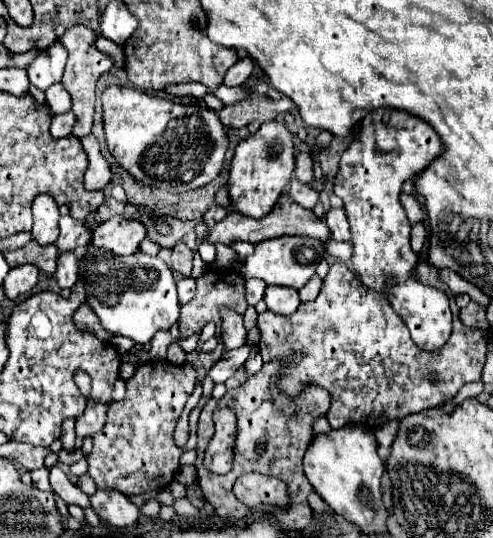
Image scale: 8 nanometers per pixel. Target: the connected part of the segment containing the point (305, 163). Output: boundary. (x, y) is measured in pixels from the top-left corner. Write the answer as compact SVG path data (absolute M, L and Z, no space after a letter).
M307 151L299 153L299 157L297 157L295 177L297 177L301 183L307 183L307 185L311 185L311 183L315 181L315 177L313 177L313 161L311 161L311 155L309 155Z

